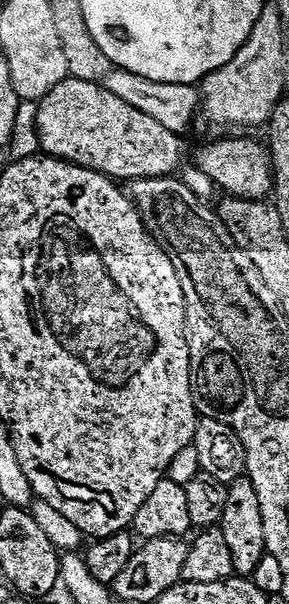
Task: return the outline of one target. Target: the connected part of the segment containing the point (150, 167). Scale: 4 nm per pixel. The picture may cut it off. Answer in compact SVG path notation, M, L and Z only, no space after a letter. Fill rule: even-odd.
M68 77L38 100L37 107L39 112L35 115L35 123L39 126L39 143L43 146L40 148L42 154L52 159L64 159L67 163L76 163L78 167L88 167L116 181L165 179L174 176L184 166L183 158L187 155L183 148L184 136L178 131L165 129L165 125L153 121L153 117L141 113L141 109L133 109L133 105L121 101L121 97L114 95L103 83Z

